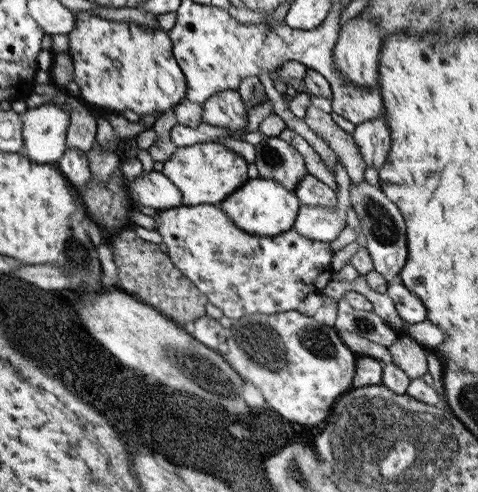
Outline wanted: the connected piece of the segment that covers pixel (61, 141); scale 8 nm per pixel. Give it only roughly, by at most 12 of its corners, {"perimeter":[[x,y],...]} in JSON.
{"perimeter":[[34,101],[23,114],[21,154],[55,166],[65,153],[70,115]]}

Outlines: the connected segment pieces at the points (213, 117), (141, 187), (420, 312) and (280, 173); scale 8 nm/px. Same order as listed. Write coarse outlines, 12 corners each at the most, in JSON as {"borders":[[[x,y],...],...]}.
{"borders":[[[238,90],[216,92],[202,105],[202,121],[234,132],[248,125]],[[154,169],[129,181],[134,208],[183,205],[178,187]],[[404,283],[387,286],[401,318],[411,324],[427,319],[424,303]],[[280,137],[255,145],[259,176],[289,191],[306,174],[302,154]]]}

